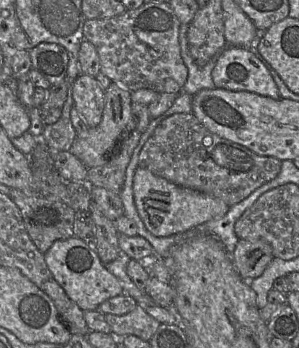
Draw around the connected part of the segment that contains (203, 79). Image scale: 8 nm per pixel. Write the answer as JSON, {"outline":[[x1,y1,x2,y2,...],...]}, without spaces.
{"outline":[[181,23,179,30,179,43,182,59,188,69,187,81,183,87,183,92,194,96,203,89,215,88,212,79,212,70,216,64,219,54,211,58,205,66,199,66,192,58,187,43,188,25]]}

